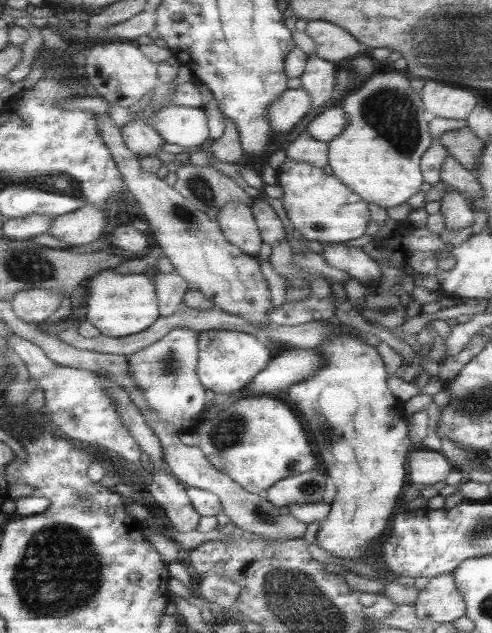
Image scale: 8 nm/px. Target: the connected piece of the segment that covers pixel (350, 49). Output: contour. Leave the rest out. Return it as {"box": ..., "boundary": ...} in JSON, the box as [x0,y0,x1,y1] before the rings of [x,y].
{"box":[304,21,364,65],"boundary":[[[308,21],[304,32],[317,45],[315,55],[335,65],[364,52],[355,37],[327,21]]]}

